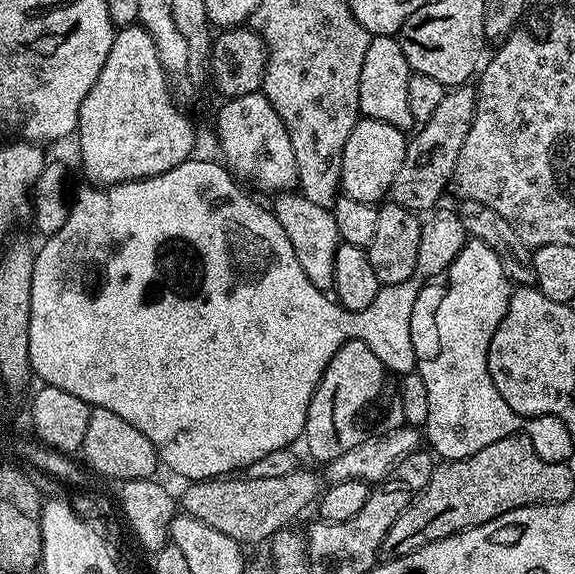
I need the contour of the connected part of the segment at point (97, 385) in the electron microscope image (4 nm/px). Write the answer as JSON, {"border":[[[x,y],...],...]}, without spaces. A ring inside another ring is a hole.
{"border":[[[193,157],[149,179],[135,179],[105,187],[87,185],[77,195],[75,192],[66,225],[62,225],[58,233],[47,236],[43,240],[44,248],[41,246],[37,250],[34,285],[30,293],[30,361],[33,376],[41,379],[41,384],[66,389],[66,393],[82,397],[82,401],[86,401],[91,408],[101,407],[110,409],[110,413],[118,413],[122,421],[134,425],[138,433],[143,433],[150,440],[157,460],[163,466],[165,463],[174,474],[181,475],[184,481],[228,477],[243,472],[254,465],[254,461],[266,457],[266,453],[274,453],[274,449],[292,447],[295,439],[303,436],[310,401],[322,373],[326,373],[326,365],[330,365],[332,352],[351,339],[360,339],[366,345],[376,343],[376,331],[384,331],[384,327],[380,327],[380,319],[396,319],[396,351],[400,351],[400,359],[416,359],[411,343],[411,314],[422,286],[419,278],[413,277],[389,287],[381,286],[374,301],[361,311],[345,311],[335,301],[324,303],[325,296],[316,288],[314,281],[306,277],[302,265],[298,265],[298,257],[294,257],[294,248],[290,245],[290,237],[286,237],[286,229],[278,225],[275,215],[265,204],[263,207],[247,195],[249,192],[237,182],[227,166],[217,163]]]}

